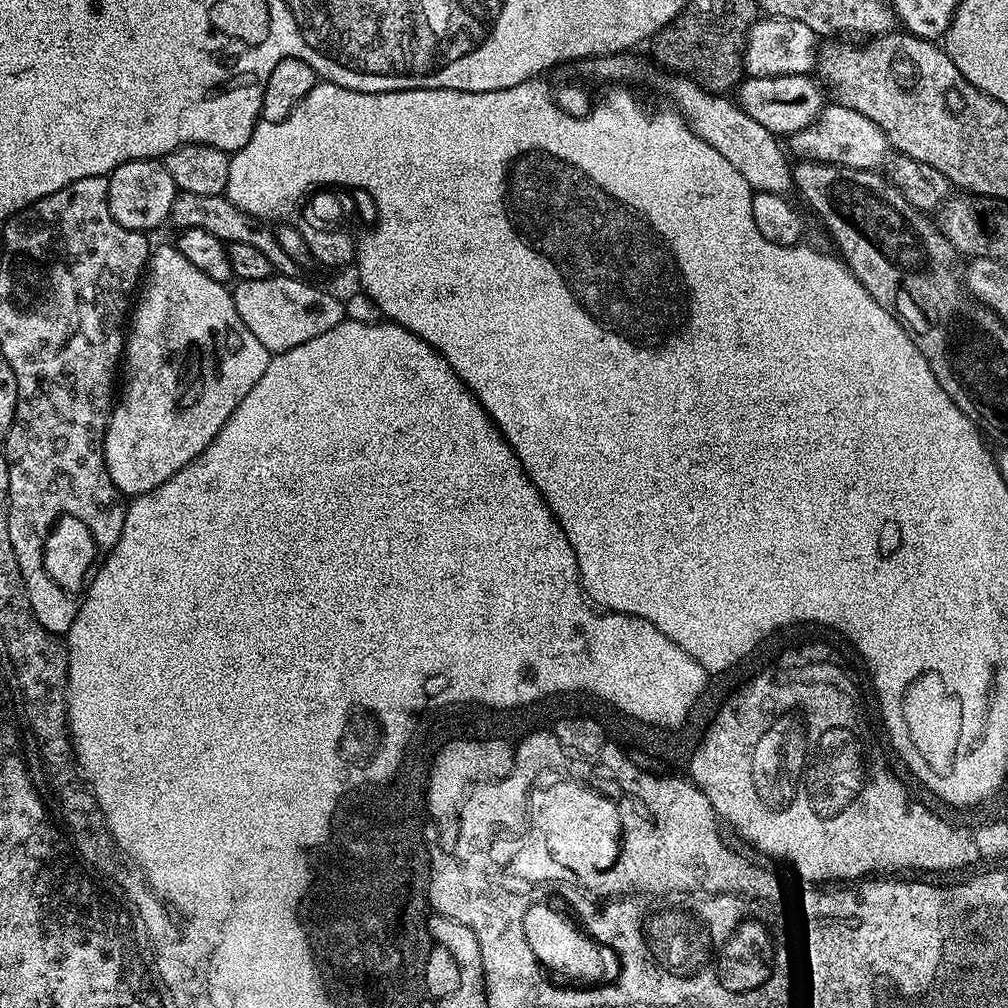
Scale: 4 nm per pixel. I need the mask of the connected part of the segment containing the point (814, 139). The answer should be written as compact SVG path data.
M839 102L825 106L815 124L793 132L787 137L786 144L791 155L800 160L817 160L823 164L837 164L854 170L879 169L879 164L887 158L888 151L890 152L886 134L878 125L870 122L866 114L858 114L856 110L850 110Z

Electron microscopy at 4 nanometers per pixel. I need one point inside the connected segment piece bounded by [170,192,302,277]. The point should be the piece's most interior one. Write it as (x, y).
(215, 214)

